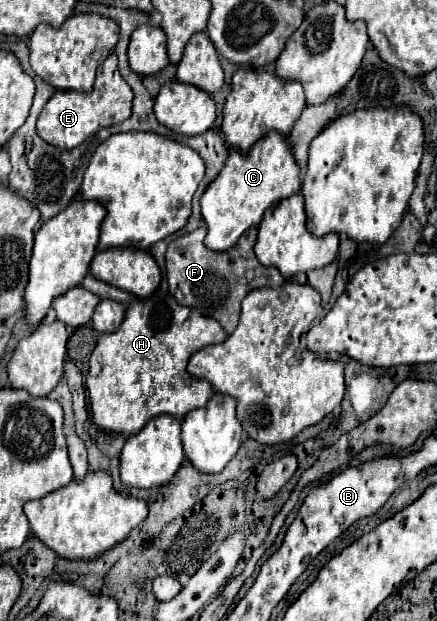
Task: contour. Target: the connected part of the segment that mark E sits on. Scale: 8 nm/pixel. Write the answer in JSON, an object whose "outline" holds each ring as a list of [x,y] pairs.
{"outline":[[[111,53],[101,69],[97,71],[95,85],[89,93],[77,93],[77,91],[55,91],[55,95],[47,101],[43,107],[39,121],[37,121],[37,135],[59,149],[73,149],[81,145],[85,139],[93,137],[99,129],[117,125],[125,121],[131,115],[133,105],[133,91],[121,77],[117,69],[117,55]]]}

